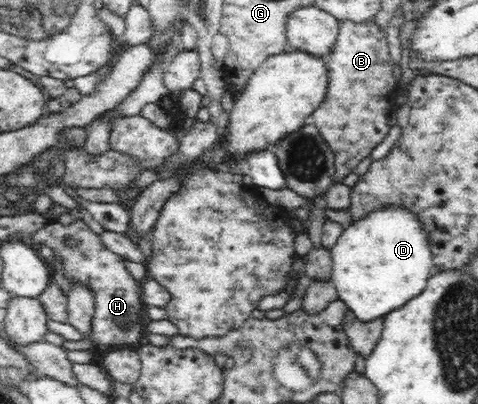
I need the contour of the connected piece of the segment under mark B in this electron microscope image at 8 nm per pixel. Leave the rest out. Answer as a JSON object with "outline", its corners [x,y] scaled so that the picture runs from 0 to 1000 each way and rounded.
{"outline":[[[718,47],[707,62],[695,121],[678,141],[688,183],[682,240],[651,280],[646,295],[697,379],[697,458],[720,453],[724,433],[741,428],[745,408],[808,344],[818,314],[812,280],[774,270],[787,270],[791,250],[820,240],[824,220],[833,220],[833,200],[824,200],[820,186],[824,158],[812,129],[812,97],[799,67],[791,67],[782,47],[755,54]]]}

